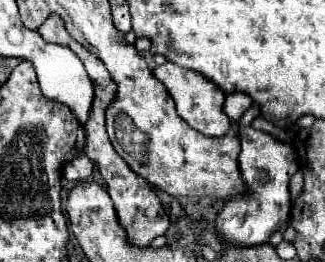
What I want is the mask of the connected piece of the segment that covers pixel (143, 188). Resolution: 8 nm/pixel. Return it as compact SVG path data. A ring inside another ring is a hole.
M50 16L38 30L42 34L44 40L48 42L54 42L54 44L60 44L60 46L66 46L70 48L84 64L88 76L92 78L94 86L96 86L96 98L94 98L94 106L92 106L92 114L90 114L90 120L86 122L86 156L96 162L98 166L98 172L102 174L106 186L108 186L108 194L114 202L114 208L118 212L118 218L120 218L120 224L124 226L124 230L128 232L128 238L132 240L134 246L150 246L150 242L156 238L156 236L162 236L168 226L170 226L170 218L166 216L162 204L160 204L160 198L158 198L158 192L142 178L138 176L136 172L132 172L132 168L116 154L116 150L112 148L110 140L108 140L108 134L106 134L106 126L104 126L104 114L106 114L106 108L110 106L112 98L116 98L116 84L112 82L110 78L110 72L106 70L106 66L94 56L90 54L84 46L80 46L64 28L64 22L58 18L58 16Z

